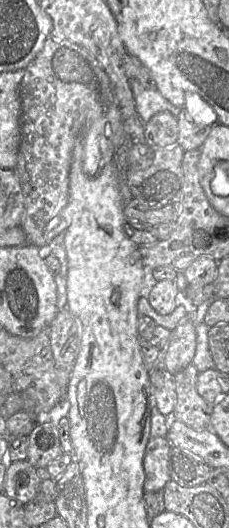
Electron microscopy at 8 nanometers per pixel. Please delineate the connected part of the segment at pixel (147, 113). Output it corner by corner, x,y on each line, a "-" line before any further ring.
137,78
130,79
130,84
135,99
136,110
143,124
146,124
155,114
163,111
169,111
178,118
180,108
172,105
157,89
145,89

